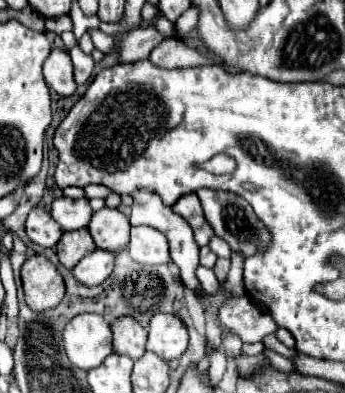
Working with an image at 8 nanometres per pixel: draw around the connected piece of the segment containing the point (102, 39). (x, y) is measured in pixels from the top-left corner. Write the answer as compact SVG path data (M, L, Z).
M88 30L88 34L90 34L90 38L92 38L92 42L94 42L94 48L96 50L102 50L104 54L110 54L112 50L114 50L114 46L116 46L116 42L114 42L114 38L112 36L108 36L108 34L104 34L104 32L100 32L100 30Z

